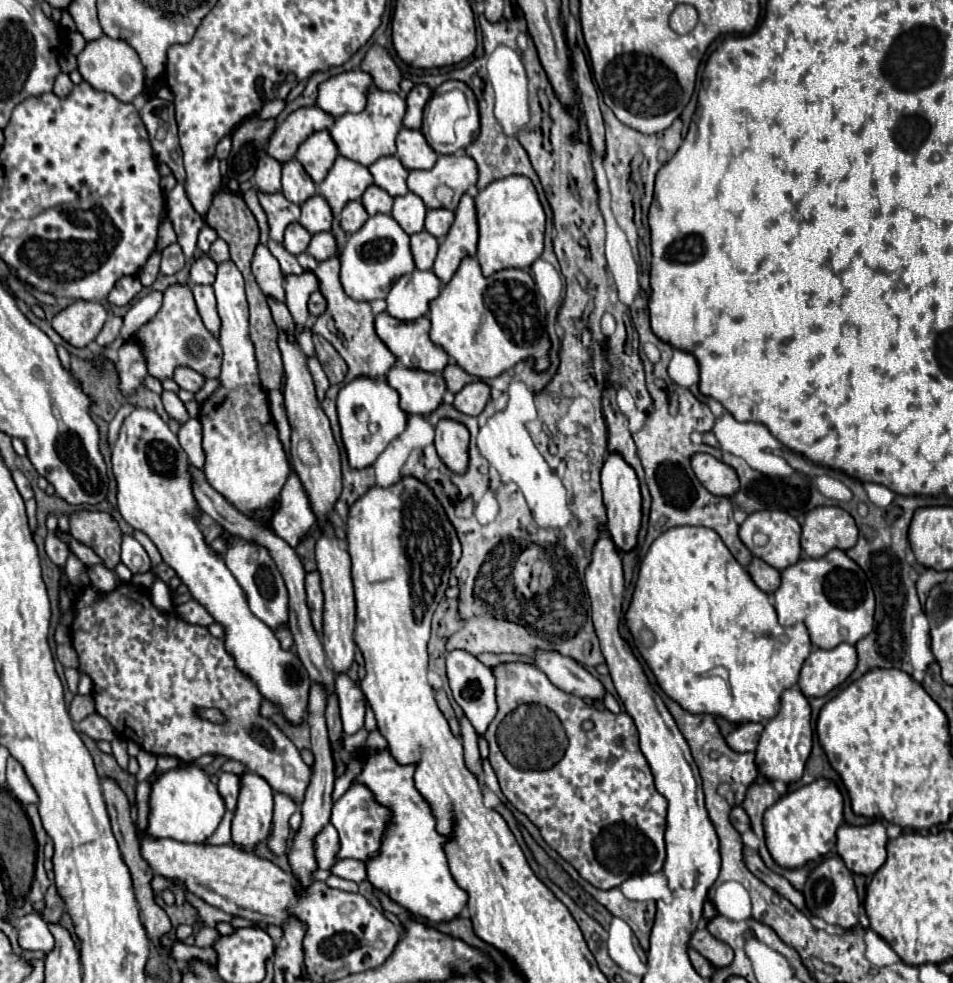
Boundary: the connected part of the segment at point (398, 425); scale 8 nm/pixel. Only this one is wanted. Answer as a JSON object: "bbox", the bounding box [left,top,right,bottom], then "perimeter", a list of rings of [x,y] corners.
{"bbox":[338,377,408,469],"perimeter":[[[356,377],[348,385],[344,385],[338,393],[338,419],[342,427],[342,441],[348,453],[350,467],[364,469],[374,465],[376,457],[404,433],[408,425],[406,411],[398,405],[398,393],[380,379],[372,377]]]}

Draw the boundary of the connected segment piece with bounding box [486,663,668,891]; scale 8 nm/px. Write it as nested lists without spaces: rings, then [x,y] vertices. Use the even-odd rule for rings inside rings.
[[[508,663],[494,669],[496,675],[496,697],[498,697],[498,715],[490,723],[486,731],[486,739],[490,745],[490,763],[498,773],[498,781],[502,787],[502,793],[506,799],[522,811],[542,833],[544,841],[560,855],[564,857],[588,883],[594,887],[608,891],[614,887],[620,887],[628,877],[646,875],[646,873],[658,873],[662,871],[666,849],[664,849],[664,827],[666,827],[666,805],[668,801],[664,795],[660,795],[654,787],[654,779],[648,767],[648,761],[644,759],[640,747],[638,747],[638,731],[634,727],[634,721],[628,713],[614,715],[608,709],[600,711],[588,703],[584,703],[580,697],[560,691],[546,675],[526,663]],[[522,703],[540,703],[546,705],[550,711],[558,715],[558,719],[564,725],[564,731],[568,735],[568,747],[566,753],[550,767],[538,767],[538,771],[526,771],[516,769],[508,763],[504,753],[500,751],[496,743],[496,729],[500,721],[512,713]],[[584,721],[592,721],[592,729],[582,729]]]

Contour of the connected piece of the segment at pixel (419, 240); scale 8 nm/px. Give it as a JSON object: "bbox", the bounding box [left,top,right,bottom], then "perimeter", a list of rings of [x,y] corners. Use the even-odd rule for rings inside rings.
{"bbox":[410,231,438,269],"perimeter":[[[420,231],[410,237],[410,247],[414,255],[414,263],[418,269],[432,269],[436,253],[438,253],[438,241],[428,231]]]}

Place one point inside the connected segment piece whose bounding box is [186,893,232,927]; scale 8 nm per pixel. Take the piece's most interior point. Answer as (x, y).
(208, 916)

